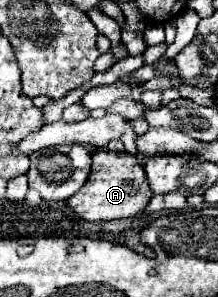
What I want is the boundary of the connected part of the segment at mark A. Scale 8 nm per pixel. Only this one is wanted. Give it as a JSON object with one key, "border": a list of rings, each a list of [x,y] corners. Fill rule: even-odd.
{"border":[[[98,148],[92,156],[91,174],[85,182],[85,186],[75,192],[67,200],[69,208],[87,222],[101,222],[101,220],[121,220],[121,218],[131,218],[147,206],[151,198],[151,190],[147,184],[147,178],[143,176],[143,166],[135,155],[123,155],[124,153],[115,152],[108,149]],[[122,156],[131,156],[131,162],[116,164]]]}

